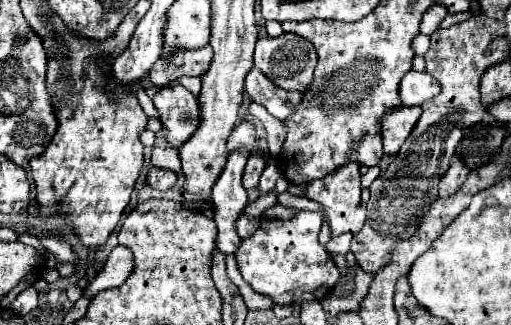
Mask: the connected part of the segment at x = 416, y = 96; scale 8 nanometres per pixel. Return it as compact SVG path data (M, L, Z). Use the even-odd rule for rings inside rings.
M408 71L400 81L400 99L404 105L422 105L440 93L440 83L428 73Z

